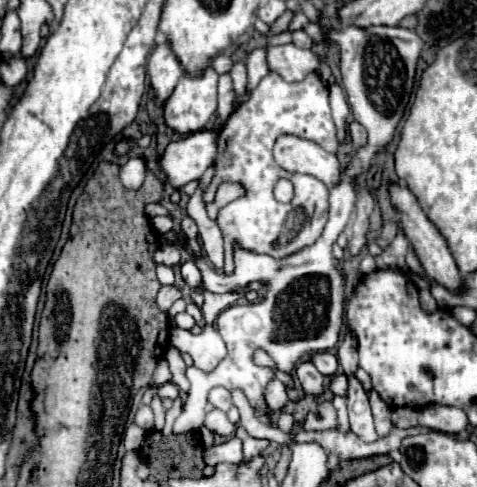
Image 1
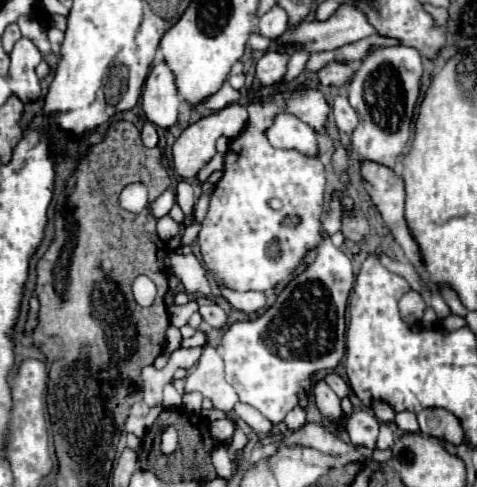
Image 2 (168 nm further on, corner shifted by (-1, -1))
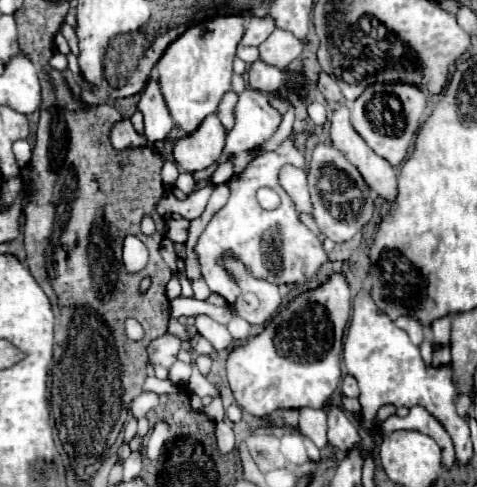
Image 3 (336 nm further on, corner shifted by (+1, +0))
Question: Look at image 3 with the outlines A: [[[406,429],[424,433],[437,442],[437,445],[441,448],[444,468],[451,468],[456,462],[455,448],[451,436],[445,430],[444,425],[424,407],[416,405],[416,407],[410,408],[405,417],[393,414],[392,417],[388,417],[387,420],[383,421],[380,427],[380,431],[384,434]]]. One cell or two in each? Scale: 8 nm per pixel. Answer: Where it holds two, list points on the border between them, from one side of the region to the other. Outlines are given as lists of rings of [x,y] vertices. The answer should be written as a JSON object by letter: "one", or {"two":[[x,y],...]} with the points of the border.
{"A":"one"}

